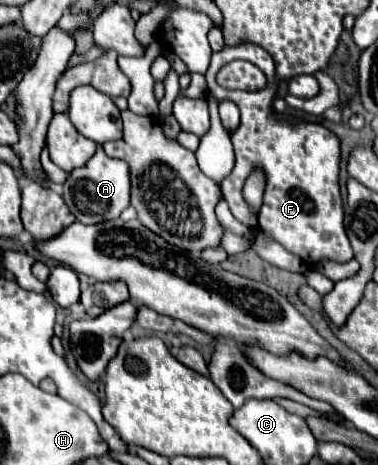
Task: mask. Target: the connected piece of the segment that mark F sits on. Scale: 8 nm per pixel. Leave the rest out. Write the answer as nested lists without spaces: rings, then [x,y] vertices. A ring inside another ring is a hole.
[[[236,45],[224,47],[222,51],[212,55],[210,67],[206,71],[208,91],[218,99],[230,99],[240,109],[240,125],[232,131],[230,139],[234,145],[236,165],[234,171],[226,177],[228,183],[244,183],[250,175],[252,167],[260,167],[266,173],[266,191],[264,203],[258,211],[258,227],[262,233],[280,243],[286,251],[296,253],[306,265],[316,265],[322,257],[332,261],[350,261],[354,257],[350,241],[344,231],[344,209],[338,187],[338,171],[340,171],[340,141],[338,137],[318,123],[296,123],[288,125],[274,117],[272,101],[278,91],[276,67],[270,55],[258,45]],[[232,59],[246,59],[266,71],[268,87],[260,91],[232,91],[224,89],[216,83],[216,73],[222,65]]]

